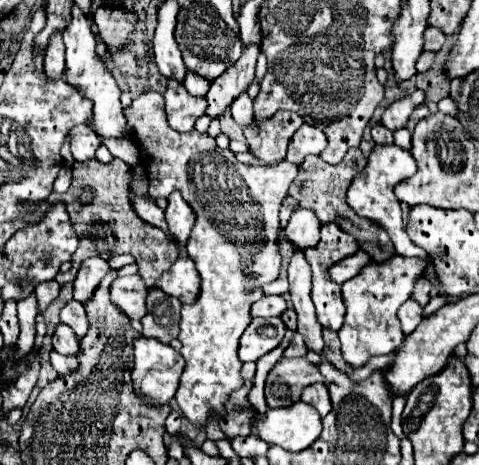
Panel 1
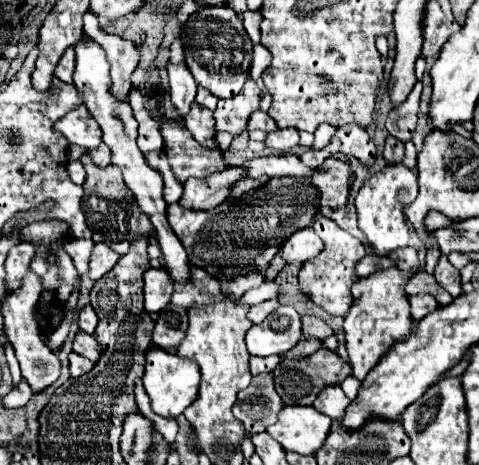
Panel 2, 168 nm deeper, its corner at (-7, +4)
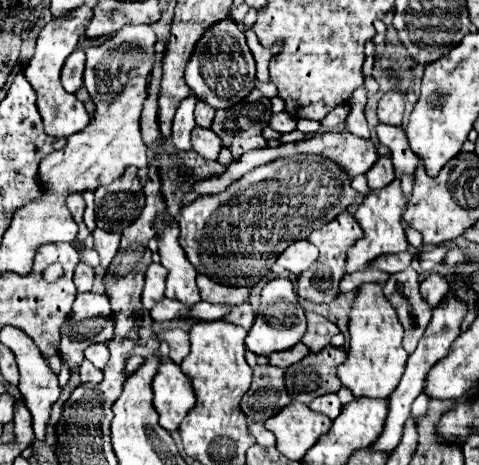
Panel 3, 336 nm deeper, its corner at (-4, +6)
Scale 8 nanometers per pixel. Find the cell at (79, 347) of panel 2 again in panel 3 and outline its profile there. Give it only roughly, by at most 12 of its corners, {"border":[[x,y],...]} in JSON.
{"border":[[92,344],[84,356],[96,368],[106,366],[110,354],[106,344]]}

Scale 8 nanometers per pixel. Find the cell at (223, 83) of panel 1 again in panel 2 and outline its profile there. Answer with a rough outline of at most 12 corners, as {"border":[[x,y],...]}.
{"border":[[251,76],[235,98],[221,98],[215,126],[231,134],[245,130],[259,108],[261,90]]}

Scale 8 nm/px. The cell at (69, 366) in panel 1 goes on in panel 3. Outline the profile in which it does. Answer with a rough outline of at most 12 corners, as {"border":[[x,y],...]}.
{"border":[[88,360],[80,366],[82,382],[98,384],[102,372]]}

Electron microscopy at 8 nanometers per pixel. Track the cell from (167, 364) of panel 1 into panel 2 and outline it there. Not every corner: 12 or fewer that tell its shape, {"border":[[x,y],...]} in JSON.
{"border":[[149,346],[153,412],[177,418],[197,396],[199,366]]}

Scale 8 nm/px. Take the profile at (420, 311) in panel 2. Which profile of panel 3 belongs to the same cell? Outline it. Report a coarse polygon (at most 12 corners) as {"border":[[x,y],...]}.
{"border":[[436,272],[420,284],[420,294],[432,308],[448,292],[448,280]]}

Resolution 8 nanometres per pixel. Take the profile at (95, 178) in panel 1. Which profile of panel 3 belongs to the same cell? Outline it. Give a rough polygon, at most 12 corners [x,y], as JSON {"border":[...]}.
{"border":[[130,166],[100,186],[96,224],[122,232],[144,208],[144,192]]}

